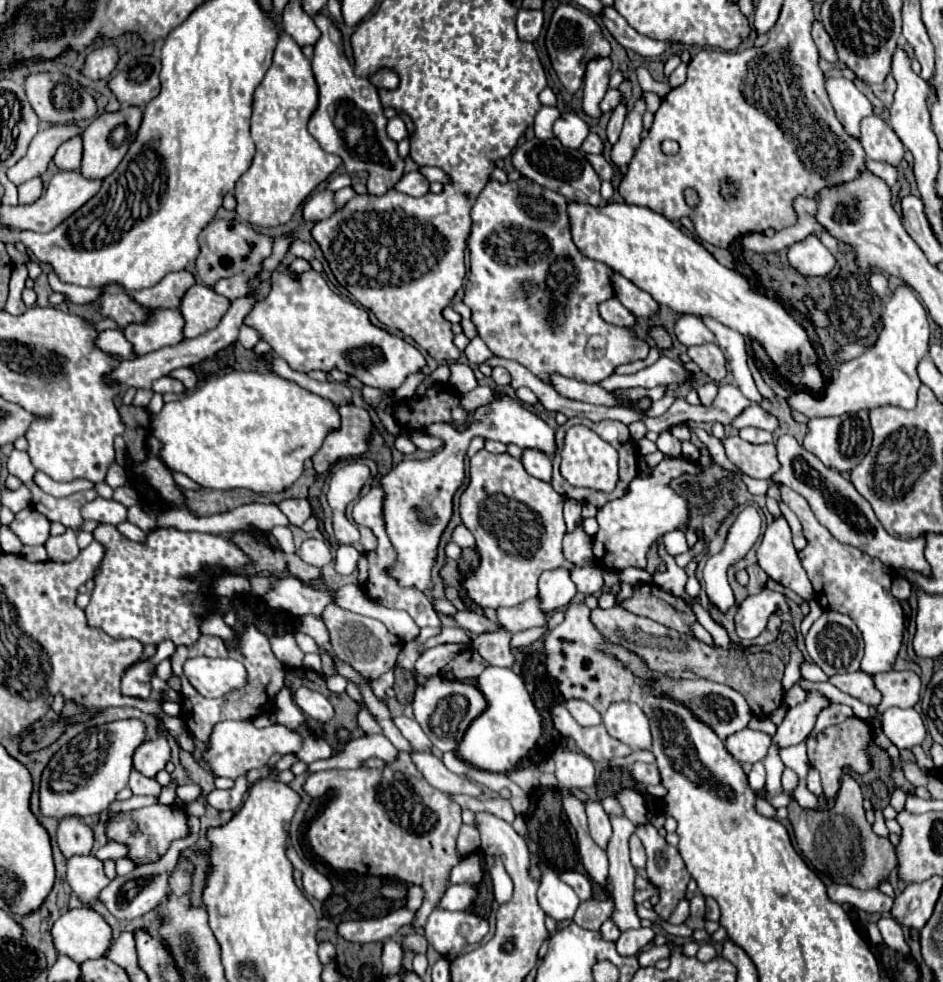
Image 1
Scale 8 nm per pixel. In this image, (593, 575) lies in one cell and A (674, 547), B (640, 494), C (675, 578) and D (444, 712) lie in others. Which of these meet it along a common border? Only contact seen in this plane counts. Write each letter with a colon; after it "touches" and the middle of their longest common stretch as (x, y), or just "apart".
A: apart
B: touches (597, 566)
C: apart
D: apart

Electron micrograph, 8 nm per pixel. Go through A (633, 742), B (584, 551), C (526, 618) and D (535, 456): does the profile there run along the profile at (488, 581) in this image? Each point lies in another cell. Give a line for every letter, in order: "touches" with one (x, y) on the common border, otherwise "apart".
A: apart
B: touches (566, 561)
C: touches (516, 604)
D: touches (531, 474)

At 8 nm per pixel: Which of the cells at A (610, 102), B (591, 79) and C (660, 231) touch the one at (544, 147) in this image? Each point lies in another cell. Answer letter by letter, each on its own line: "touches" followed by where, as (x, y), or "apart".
A: apart
B: apart
C: touches (587, 203)

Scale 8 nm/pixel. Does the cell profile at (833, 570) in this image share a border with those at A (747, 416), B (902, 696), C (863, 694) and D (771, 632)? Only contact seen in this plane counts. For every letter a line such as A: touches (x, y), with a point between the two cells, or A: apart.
A: apart
B: touches (882, 672)
C: touches (866, 672)
D: apart

